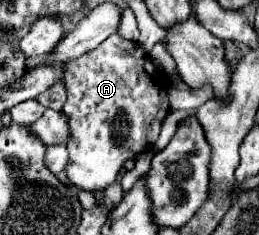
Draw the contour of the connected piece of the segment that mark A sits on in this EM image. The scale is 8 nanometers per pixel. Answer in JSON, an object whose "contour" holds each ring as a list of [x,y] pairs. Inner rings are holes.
{"contour":[[[118,33],[104,39],[94,51],[82,55],[80,59],[74,59],[64,67],[64,85],[66,85],[66,103],[62,107],[62,113],[68,117],[68,153],[70,161],[66,165],[66,175],[70,185],[84,191],[104,191],[108,185],[116,181],[116,175],[120,173],[126,159],[134,159],[146,149],[150,149],[158,135],[162,121],[170,113],[168,97],[166,97],[166,83],[160,79],[152,79],[146,73],[146,61],[140,63],[128,53],[128,41],[124,41]]]}

